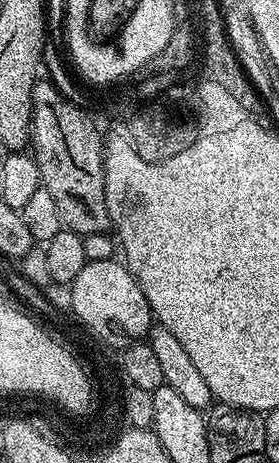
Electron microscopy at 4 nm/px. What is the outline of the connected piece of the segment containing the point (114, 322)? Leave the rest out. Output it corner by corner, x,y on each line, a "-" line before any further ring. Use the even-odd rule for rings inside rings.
118,259
87,261
86,266
80,271
80,275
76,275
74,309
78,313
82,313
91,334
95,333
106,345
115,345
115,350
118,351
125,349
128,345
141,342
152,328
152,314
148,307
148,299
144,299
144,291
140,291
140,283
136,283
130,270

